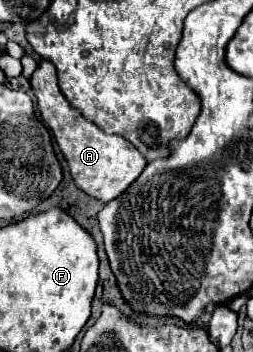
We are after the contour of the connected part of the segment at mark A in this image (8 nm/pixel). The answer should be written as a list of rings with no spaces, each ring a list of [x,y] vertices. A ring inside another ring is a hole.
[[[49,61],[39,63],[37,71],[31,77],[31,89],[37,95],[41,120],[55,137],[55,141],[69,165],[73,181],[87,195],[91,195],[103,203],[109,203],[115,197],[119,197],[141,175],[143,167],[147,165],[147,159],[143,159],[139,149],[135,145],[131,145],[127,139],[123,139],[119,135],[107,135],[95,123],[83,119],[83,115],[79,111],[75,111],[63,97],[59,85],[57,85],[57,71]]]

